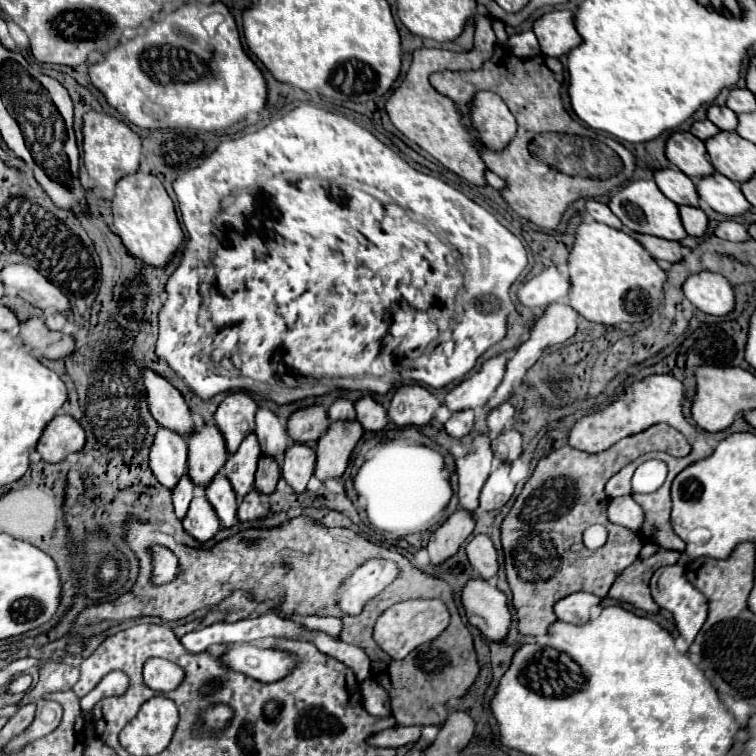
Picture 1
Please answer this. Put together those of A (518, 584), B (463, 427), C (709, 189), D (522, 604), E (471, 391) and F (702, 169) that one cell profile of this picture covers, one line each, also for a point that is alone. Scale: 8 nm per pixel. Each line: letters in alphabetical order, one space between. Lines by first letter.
A D
B
C
E
F

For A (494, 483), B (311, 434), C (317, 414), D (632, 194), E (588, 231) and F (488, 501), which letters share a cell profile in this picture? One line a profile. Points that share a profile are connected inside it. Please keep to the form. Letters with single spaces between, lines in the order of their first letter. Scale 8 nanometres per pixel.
A F
B C
D
E

